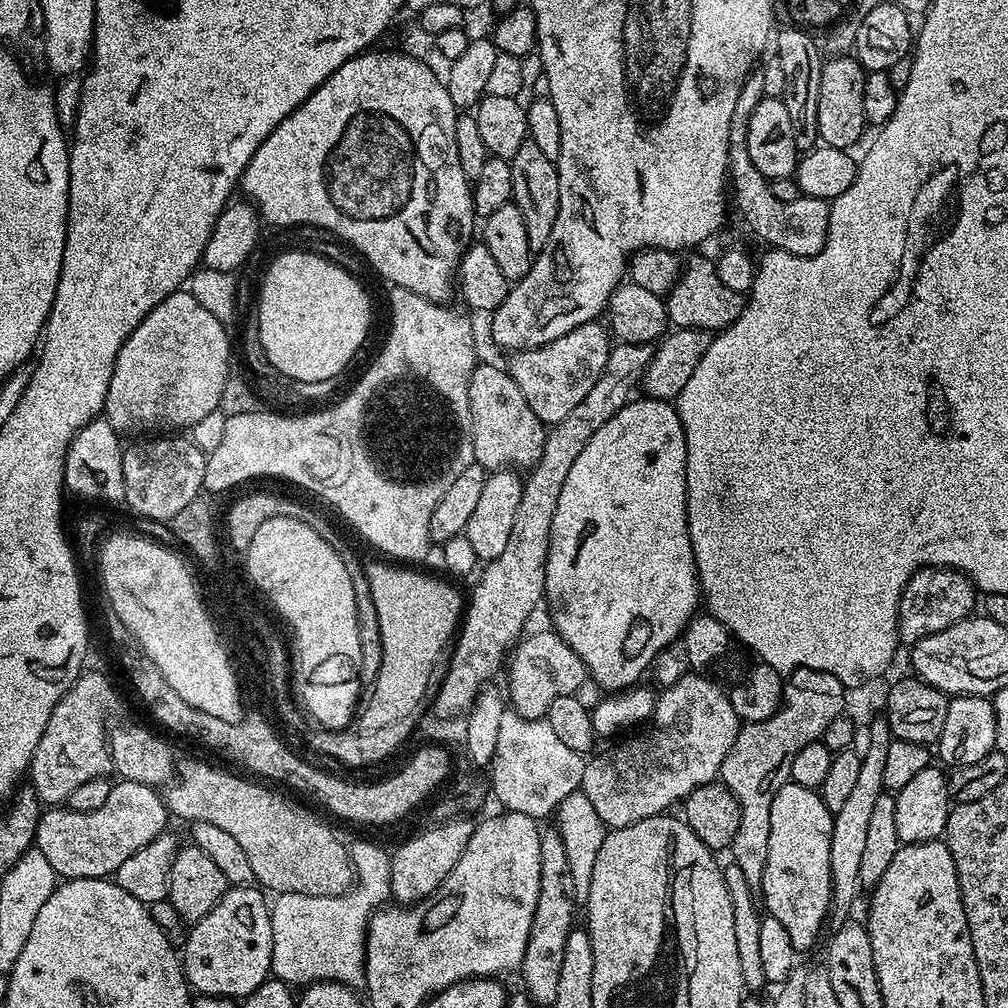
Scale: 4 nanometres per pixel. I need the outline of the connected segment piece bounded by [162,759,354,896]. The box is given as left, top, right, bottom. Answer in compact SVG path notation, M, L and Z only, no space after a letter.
M183 760L177 763L174 769L174 779L163 789L164 805L168 807L169 813L173 817L176 816L180 820L188 820L187 822L211 822L214 826L219 826L221 830L226 830L226 834L231 834L237 842L238 846L242 846L243 852L246 854L247 860L250 862L250 870L252 871L252 879L261 889L267 890L272 894L281 892L293 892L294 894L314 894L315 896L337 896L340 892L347 892L354 883L354 873L352 871L352 861L350 859L349 849L344 848L344 844L338 837L332 833L332 828L328 824L323 824L316 816L311 816L304 808L299 808L296 804L291 804L284 796L279 796L276 792L271 792L263 783L257 782L255 779L247 778L243 780L240 776L235 776L232 772L223 772L220 768L215 768L212 764L207 764L204 760Z

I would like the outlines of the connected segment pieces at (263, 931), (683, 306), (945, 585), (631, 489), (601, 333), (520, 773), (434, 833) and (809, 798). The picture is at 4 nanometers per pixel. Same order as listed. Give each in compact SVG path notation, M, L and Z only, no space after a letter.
M247 884L229 886L226 894L218 898L218 906L206 914L198 923L187 930L188 937L182 948L182 967L184 978L188 981L189 989L201 996L226 996L243 998L254 994L258 986L269 979L272 971L272 955L274 954L274 934L272 933L272 913L269 901L264 901L265 893L259 887Z
M692 256L688 265L683 265L682 271L677 275L676 282L666 295L666 307L668 309L668 323L676 328L700 328L704 332L717 333L729 328L742 314L746 303L745 293L738 290L730 290L730 286L722 283L716 273L716 260L707 260L704 256Z
M917 568L910 582L904 587L898 605L900 639L915 642L923 636L948 628L954 622L965 619L978 604L978 592L971 580L955 568Z
M643 398L644 400L633 399L625 404L622 410L618 410L608 419L602 426L598 426L598 430L594 430L594 434L590 438L590 442L586 442L586 446L582 446L582 454L578 454L578 458L574 458L574 466L570 466L570 474L566 474L566 482L562 482L562 494L558 494L558 506L554 506L554 518L550 522L550 538L548 539L548 557L544 563L544 595L543 599L548 600L548 612L552 615L551 627L566 642L566 646L570 646L570 650L574 650L574 654L578 654L578 658L582 658L582 662L588 668L588 675L594 681L597 680L605 689L605 693L623 692L625 688L631 688L637 683L636 680L648 667L652 664L652 659L659 654L663 648L668 648L672 643L681 639L682 633L687 628L688 623L692 621L692 617L697 615L698 609L702 604L702 593L700 591L700 579L696 577L696 559L694 558L694 550L690 542L690 534L688 533L688 487L686 486L686 438L684 437L684 427L680 421L679 411L667 400L653 400L651 398Z
M580 324L574 330L562 334L562 338L554 338L548 344L525 348L522 352L512 352L509 355L506 371L514 378L514 382L518 382L518 390L522 390L530 410L538 414L544 425L562 422L562 418L566 418L566 414L570 414L570 410L582 402L582 398L590 392L590 386L604 372L610 332L601 324Z
M506 710L498 725L498 746L494 746L490 761L490 792L493 797L497 796L505 811L543 820L548 815L551 817L559 804L580 788L585 763L583 755L561 743L548 719L527 720Z
M457 818L437 823L436 828L428 828L417 836L409 838L405 844L396 848L396 853L391 853L390 882L392 883L391 899L397 905L407 906L415 904L418 900L424 900L431 896L434 890L438 890L441 882L448 877L450 870L462 858L466 846L472 837L473 821L468 818Z
M786 783L770 806L770 850L766 854L766 870L762 874L758 892L764 895L767 915L778 918L790 934L790 942L798 954L808 952L816 944L824 920L829 919L832 906L832 879L830 878L830 834L832 833L833 813L822 802L819 791L815 788Z

